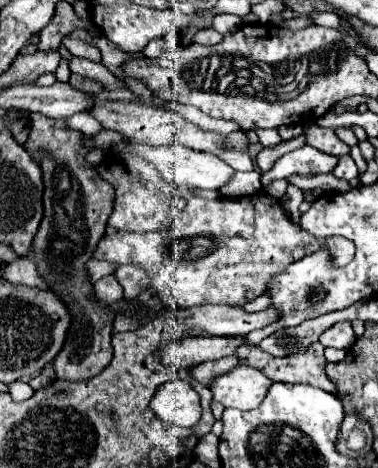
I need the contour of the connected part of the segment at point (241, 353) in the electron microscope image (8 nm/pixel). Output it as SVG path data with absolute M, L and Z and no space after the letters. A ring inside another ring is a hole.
M315 342L305 352L277 358L267 352L261 352L257 346L243 344L237 350L237 356L241 358L241 364L249 364L255 366L257 370L263 370L273 382L311 384L329 394L337 394L335 382L331 382L325 374L323 350L325 348L319 342Z

